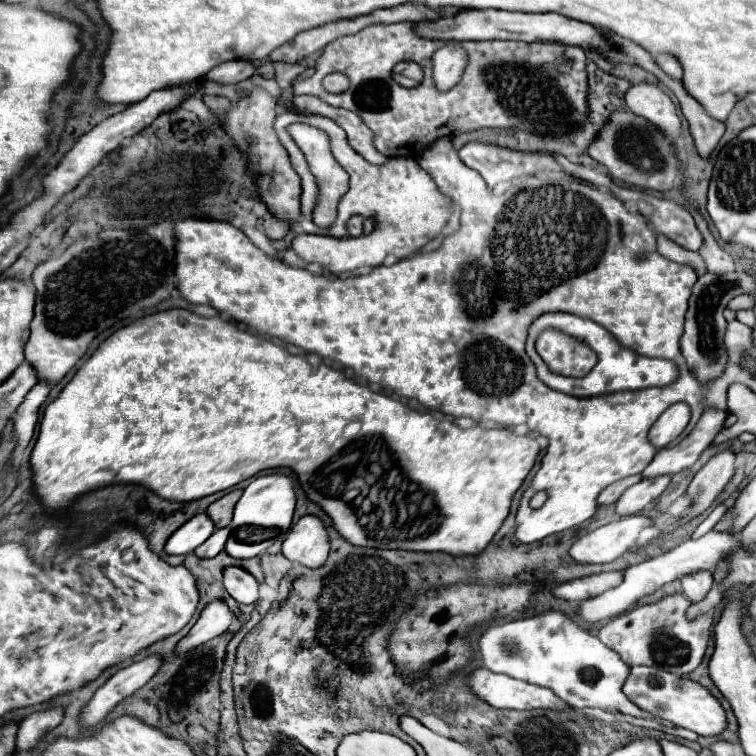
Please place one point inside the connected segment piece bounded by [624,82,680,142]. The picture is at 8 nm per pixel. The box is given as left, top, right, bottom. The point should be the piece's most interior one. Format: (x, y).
(646, 99)

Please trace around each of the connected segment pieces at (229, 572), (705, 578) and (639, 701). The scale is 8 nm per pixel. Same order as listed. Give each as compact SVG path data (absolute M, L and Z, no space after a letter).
M238 566L224 568L224 588L238 604L254 604L258 600L256 578Z
M698 572L696 576L686 576L682 580L682 588L684 588L684 596L696 604L700 600L704 600L704 596L710 592L712 588L712 574L710 572Z
M634 666L622 690L638 708L674 726L688 728L700 736L718 736L726 728L726 714L720 702L694 680L676 678L676 674L670 674L666 670L652 668L652 666Z

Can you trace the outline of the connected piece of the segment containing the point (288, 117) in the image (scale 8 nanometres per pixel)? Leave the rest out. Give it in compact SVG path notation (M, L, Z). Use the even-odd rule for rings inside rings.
M278 112L276 120L274 120L274 132L276 132L278 140L282 142L282 146L288 150L292 166L296 168L296 172L302 178L302 214L300 214L300 226L304 228L306 234L300 234L300 236L296 236L292 240L292 250L304 262L308 262L308 264L310 262L322 264L322 268L328 270L330 274L352 272L352 270L364 268L364 266L370 266L370 268L382 265L390 266L400 260L406 260L408 256L412 258L416 254L438 250L442 244L442 240L448 234L452 234L452 232L459 229L458 227L450 227L448 226L450 224L446 223L448 222L448 218L454 214L456 204L446 194L440 192L440 188L436 186L436 182L432 180L432 176L416 162L416 158L392 158L384 166L374 166L374 164L366 162L358 152L352 150L352 146L346 140L346 132L334 120L330 120L326 116ZM294 122L304 122L304 124L310 124L314 128L324 130L328 134L328 138L330 138L330 146L332 146L334 158L350 174L350 190L340 198L338 220L334 222L332 228L318 228L312 222L312 208L316 204L318 186L316 186L316 180L314 180L314 176L312 176L310 168L308 168L308 162L306 162L302 150L294 144L294 140L286 132L288 124L294 124ZM354 214L362 214L362 216L370 218L376 224L374 232L368 234L368 236L346 238L348 236L346 222ZM312 234L324 234L324 236L312 236ZM336 238L344 238L344 240L336 240Z

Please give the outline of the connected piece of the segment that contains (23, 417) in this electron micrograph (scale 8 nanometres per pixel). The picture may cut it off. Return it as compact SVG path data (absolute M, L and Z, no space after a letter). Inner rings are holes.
M40 380L28 392L26 400L16 410L16 414L14 414L14 428L16 428L16 440L14 440L16 448L14 448L14 456L20 454L28 446L28 442L30 442L32 434L34 434L34 426L38 422L38 410L44 404L44 400L48 398L52 386L54 384L50 380Z

